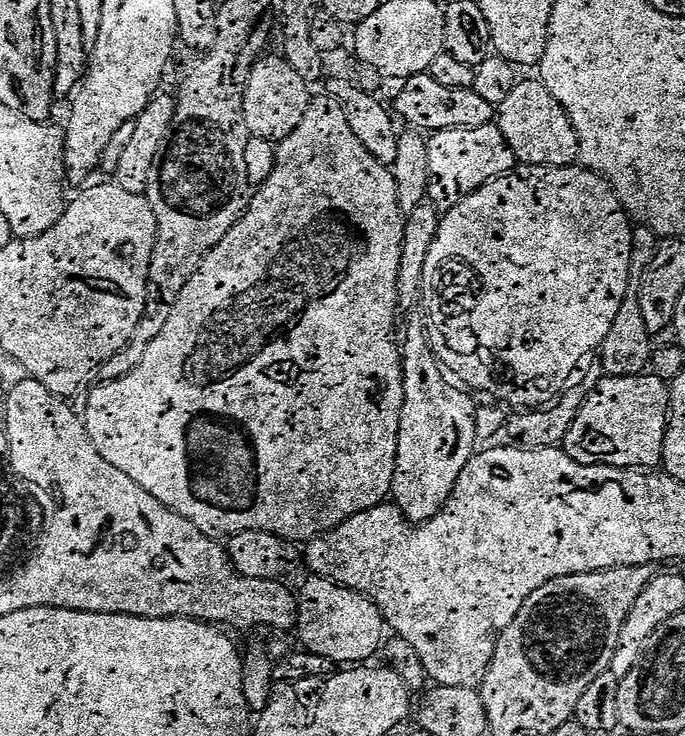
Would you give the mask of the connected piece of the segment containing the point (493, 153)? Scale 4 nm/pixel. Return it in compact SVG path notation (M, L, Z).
M495 123L477 128L451 128L431 133L426 143L428 196L437 205L451 206L517 167L516 156Z

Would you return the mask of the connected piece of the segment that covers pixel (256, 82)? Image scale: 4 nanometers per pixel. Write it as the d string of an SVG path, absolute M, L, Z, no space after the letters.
M279 55L257 59L244 87L244 117L252 136L273 142L284 140L302 122L308 109L310 87Z

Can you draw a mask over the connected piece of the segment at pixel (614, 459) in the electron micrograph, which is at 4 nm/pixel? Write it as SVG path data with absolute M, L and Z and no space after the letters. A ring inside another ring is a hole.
M653 374L639 376L605 375L603 379L601 384L599 381L589 391L586 402L576 413L574 422L570 426L570 434L566 434L562 445L564 452L574 462L594 464L601 468L659 469L664 459L664 432L668 429L669 385Z

